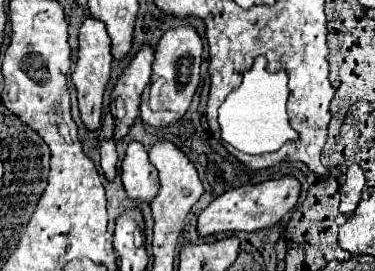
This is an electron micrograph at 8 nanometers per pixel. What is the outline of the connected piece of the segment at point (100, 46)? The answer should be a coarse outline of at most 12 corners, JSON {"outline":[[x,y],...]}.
{"outline":[[87,16],[71,74],[81,120],[101,126],[111,68],[105,24]]}

